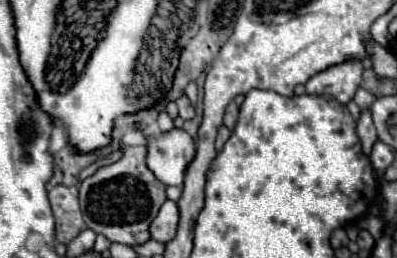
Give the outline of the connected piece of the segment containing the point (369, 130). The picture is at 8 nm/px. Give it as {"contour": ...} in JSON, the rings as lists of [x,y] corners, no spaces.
{"contour":[[[368,107],[360,109],[360,117],[358,117],[358,137],[362,141],[364,153],[370,155],[372,145],[378,139],[378,135],[376,135],[376,129],[374,129],[374,123],[372,123],[372,115],[370,115],[370,109]]]}

